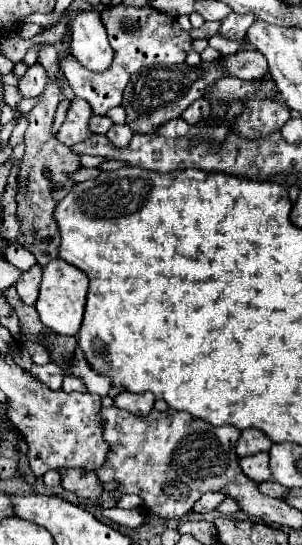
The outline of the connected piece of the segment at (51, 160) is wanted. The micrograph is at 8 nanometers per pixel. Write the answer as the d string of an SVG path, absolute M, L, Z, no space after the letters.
M48 73L48 83L42 95L38 95L38 103L34 109L26 115L28 117L28 129L24 135L24 145L26 153L20 163L18 171L18 209L16 215L20 215L20 231L22 235L18 237L18 243L26 247L38 261L38 265L46 265L52 259L58 257L58 225L52 217L56 203L72 189L74 181L68 179L70 173L78 171L80 165L80 155L76 155L70 147L62 145L56 135L50 131L56 107L60 103L60 85L56 83L56 77Z

